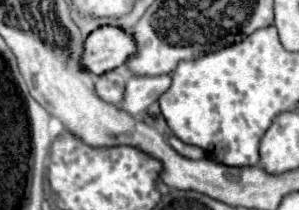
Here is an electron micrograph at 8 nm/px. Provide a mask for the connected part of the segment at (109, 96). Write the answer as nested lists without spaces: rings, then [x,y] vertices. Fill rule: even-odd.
[[[122,68],[110,70],[96,80],[96,92],[102,100],[110,104],[120,104],[120,98],[124,98],[124,86],[126,86],[126,74]]]

